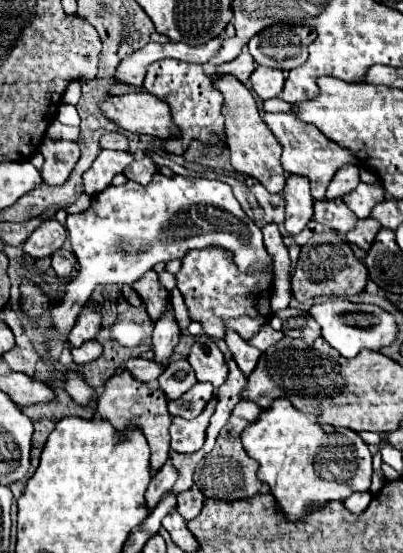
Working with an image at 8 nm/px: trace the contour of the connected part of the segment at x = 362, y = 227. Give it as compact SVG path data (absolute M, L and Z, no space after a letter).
M368 217L368 219L358 221L356 227L346 233L346 239L348 239L350 243L358 245L360 249L368 251L368 247L374 243L374 239L376 239L376 235L378 235L380 229L382 229L382 225L380 225L378 221L374 221L374 219Z

